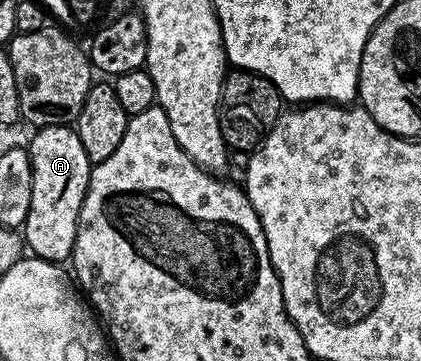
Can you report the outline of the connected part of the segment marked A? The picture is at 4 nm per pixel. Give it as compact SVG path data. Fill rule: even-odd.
M41 126L33 134L36 135L33 136L32 146L29 145L27 151L34 172L34 193L30 196L30 212L22 227L23 245L35 257L47 262L64 264L72 257L82 200L88 191L90 163L86 156L86 148L82 148L82 140L78 140L72 126Z

